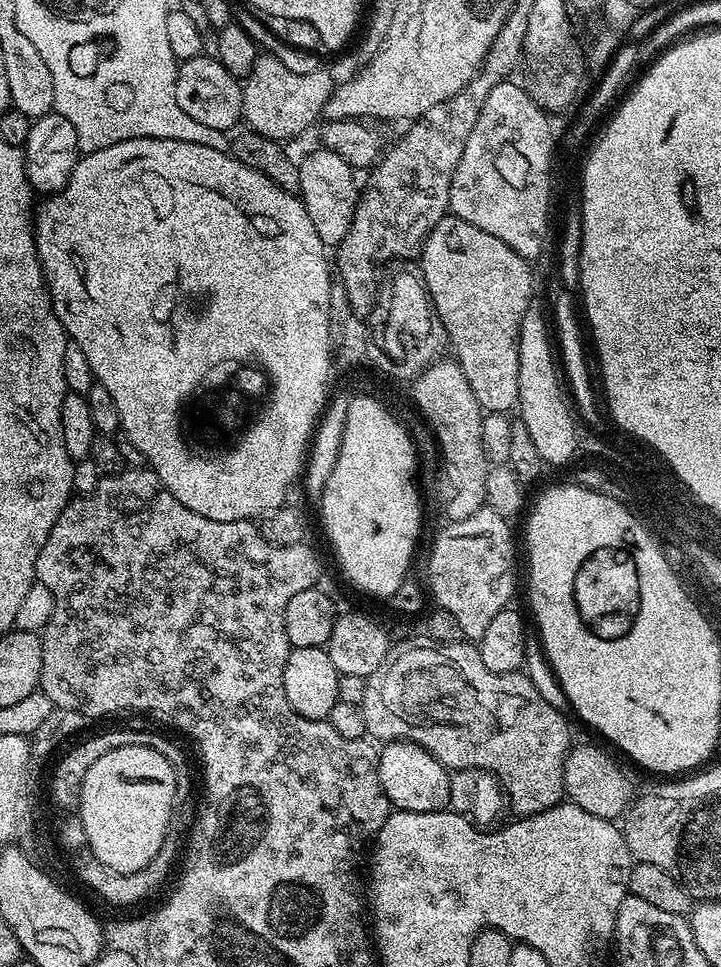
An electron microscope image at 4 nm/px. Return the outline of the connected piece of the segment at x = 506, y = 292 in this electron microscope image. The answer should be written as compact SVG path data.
M445 214L430 230L418 252L420 260L419 275L428 291L428 298L434 309L434 315L446 337L450 348L453 348L454 359L459 364L474 398L478 398L484 412L511 413L520 403L518 394L518 342L522 318L528 308L533 307L532 300L532 267L529 261L523 260L506 242L470 226L462 218Z

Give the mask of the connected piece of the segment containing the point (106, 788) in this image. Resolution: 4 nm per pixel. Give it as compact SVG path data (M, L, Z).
M122 746L102 754L90 770L80 791L80 824L87 851L96 855L97 865L109 872L137 872L149 867L168 836L172 803L176 800L173 761L162 758L150 746Z

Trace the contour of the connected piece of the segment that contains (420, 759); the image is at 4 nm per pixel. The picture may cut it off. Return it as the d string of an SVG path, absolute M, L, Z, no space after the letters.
M390 740L379 749L376 773L389 805L402 812L443 812L450 798L450 772L438 758L409 740Z

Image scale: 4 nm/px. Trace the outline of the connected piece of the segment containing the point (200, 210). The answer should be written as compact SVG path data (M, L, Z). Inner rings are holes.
M130 138L81 155L63 190L41 200L44 201L41 204L39 201L34 212L34 235L56 323L64 329L67 339L86 354L86 362L90 362L96 383L110 390L110 398L114 398L114 406L118 406L123 435L144 455L147 467L158 474L166 490L170 490L182 506L190 506L194 514L214 518L214 522L252 520L255 512L264 514L269 509L285 507L288 487L301 479L310 441L330 400L330 395L324 390L328 371L325 297L329 286L334 283L334 276L325 256L324 243L318 238L318 230L314 230L314 222L310 222L310 214L306 214L306 206L299 195L282 190L266 178L266 174L258 174L258 170L242 166L242 162L228 152L210 150L210 146L198 146L198 142ZM216 360L264 360L264 364L268 364L268 372L272 372L272 380L276 380L276 396L270 396L272 408L264 412L264 420L248 432L248 440L244 440L236 452L188 452L188 448L180 444L180 432L176 432L176 408L180 408L180 400L192 392L192 384L208 372L208 364L216 364Z

